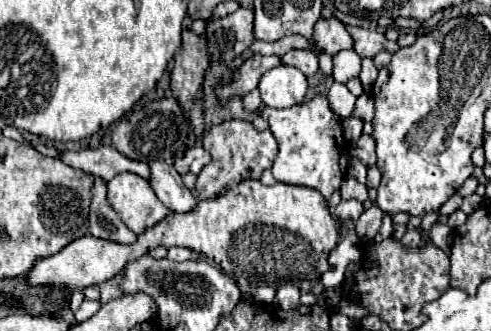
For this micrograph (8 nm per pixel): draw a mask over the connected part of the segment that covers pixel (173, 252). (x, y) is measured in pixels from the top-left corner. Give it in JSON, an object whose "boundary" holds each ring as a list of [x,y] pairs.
{"boundary":[[[171,247],[167,257],[173,261],[187,261],[187,259],[195,259],[197,253],[193,249],[187,249],[187,247]]]}

